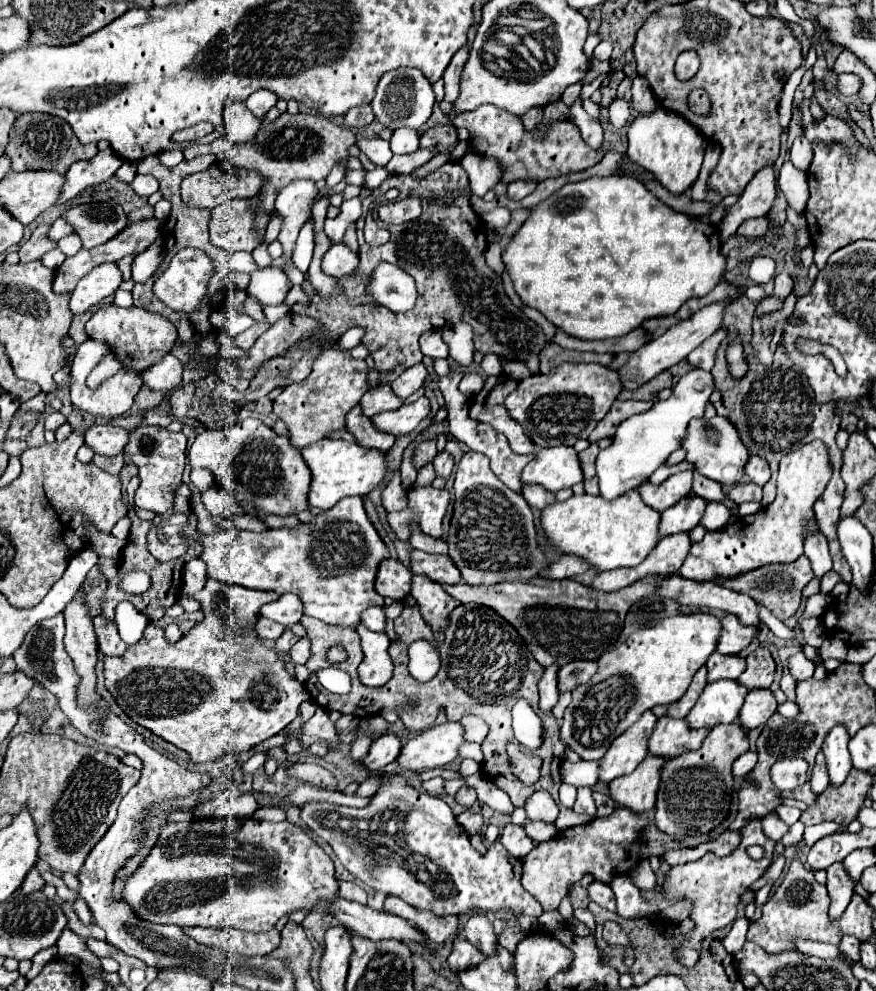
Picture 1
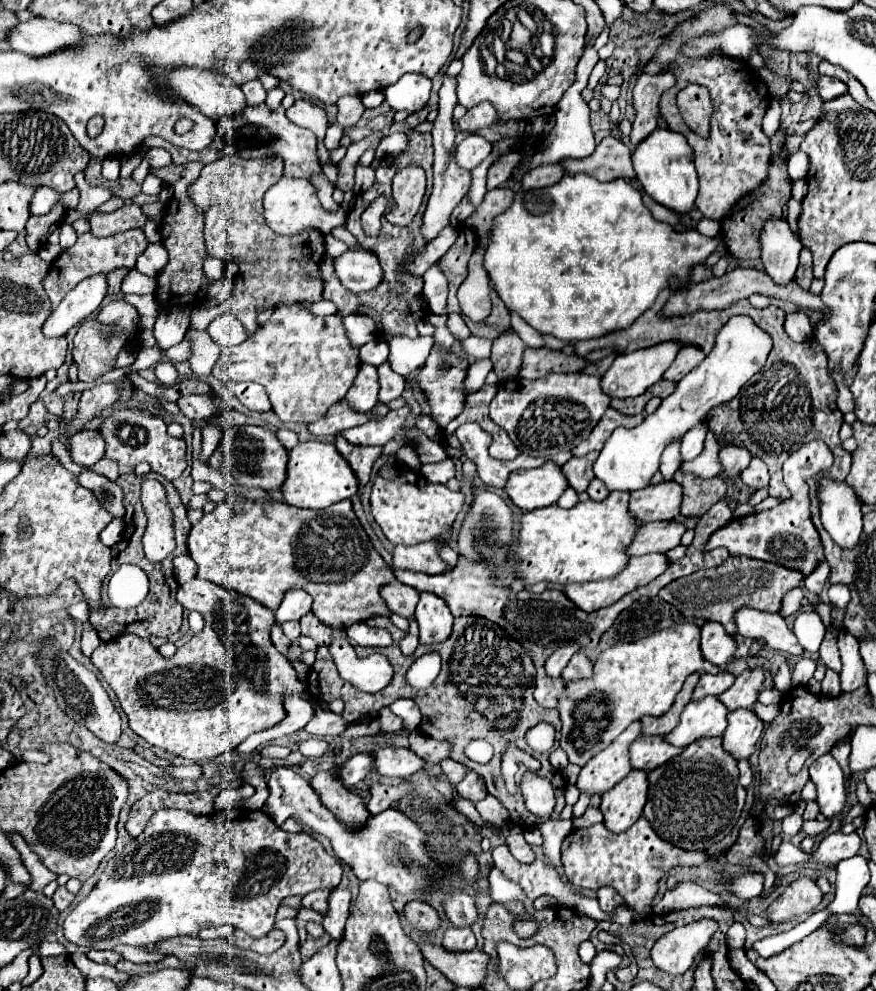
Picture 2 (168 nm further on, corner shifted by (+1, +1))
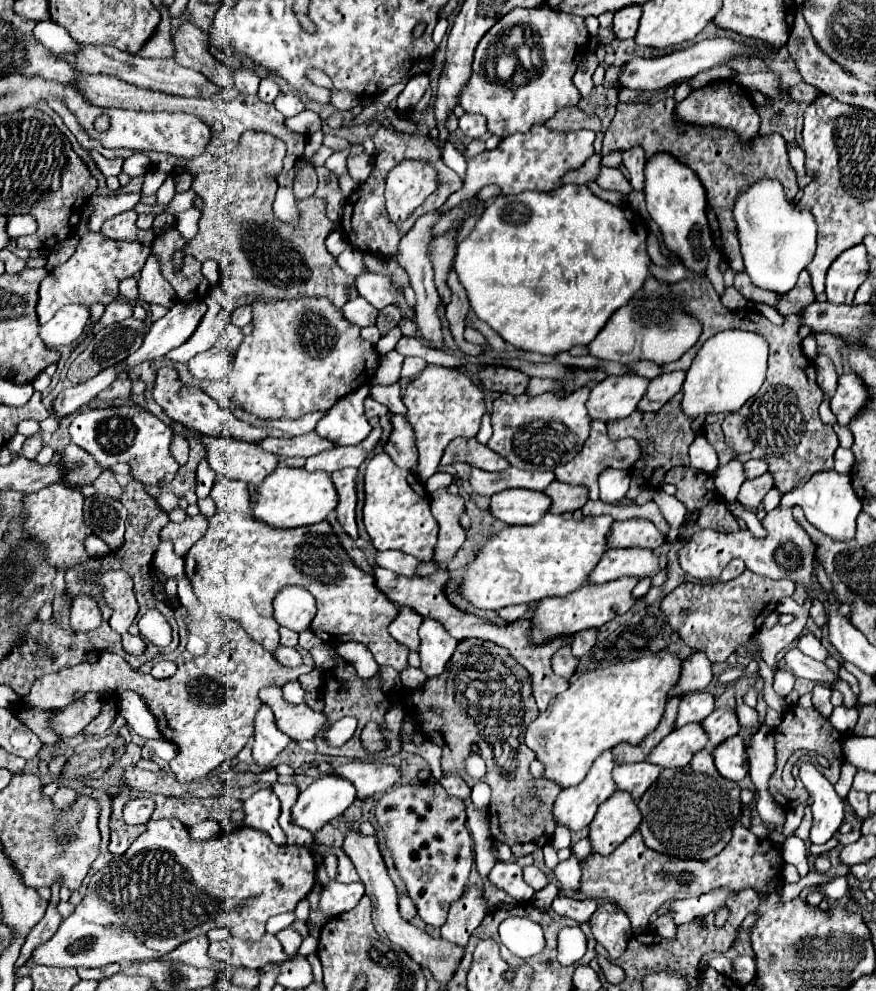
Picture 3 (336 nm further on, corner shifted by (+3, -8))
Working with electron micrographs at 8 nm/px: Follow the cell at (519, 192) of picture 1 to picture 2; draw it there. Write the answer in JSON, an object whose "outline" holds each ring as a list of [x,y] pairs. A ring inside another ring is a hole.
{"outline":[[[543,165],[527,171],[521,177],[521,189],[543,189],[549,185],[555,185],[563,177],[563,167],[561,165]]]}

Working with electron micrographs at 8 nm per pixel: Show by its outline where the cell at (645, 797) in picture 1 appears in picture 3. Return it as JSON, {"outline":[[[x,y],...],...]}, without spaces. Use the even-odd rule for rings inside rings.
{"outline":[[[615,792],[605,804],[599,806],[593,822],[589,824],[591,850],[607,856],[637,830],[639,822],[641,812],[631,794]]]}

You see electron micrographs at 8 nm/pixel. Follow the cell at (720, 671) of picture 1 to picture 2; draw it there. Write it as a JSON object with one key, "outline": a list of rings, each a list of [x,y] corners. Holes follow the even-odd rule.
{"outline":[[[719,671],[719,673],[703,673],[695,691],[693,691],[693,699],[701,699],[707,695],[721,695],[725,689],[729,689],[729,685],[735,681],[735,675],[729,671]]]}

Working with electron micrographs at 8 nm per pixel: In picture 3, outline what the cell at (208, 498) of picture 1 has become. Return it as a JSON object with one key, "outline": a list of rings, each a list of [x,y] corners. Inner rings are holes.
{"outline":[[[163,492],[159,496],[155,496],[160,507],[166,512],[170,512],[173,508],[178,508],[179,497],[172,492]]]}

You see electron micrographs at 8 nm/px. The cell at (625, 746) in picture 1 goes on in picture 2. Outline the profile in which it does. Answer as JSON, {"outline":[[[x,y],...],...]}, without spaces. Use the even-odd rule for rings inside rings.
{"outline":[[[641,721],[631,723],[607,749],[597,753],[579,773],[577,787],[583,791],[593,793],[605,793],[615,783],[619,783],[625,775],[631,771],[631,761],[627,761],[627,749],[631,747],[631,741],[635,741],[639,733]]]}

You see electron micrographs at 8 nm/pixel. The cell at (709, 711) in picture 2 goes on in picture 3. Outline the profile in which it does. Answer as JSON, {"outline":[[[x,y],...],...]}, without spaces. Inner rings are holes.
{"outline":[[[689,724],[667,734],[659,746],[653,748],[649,760],[661,768],[683,768],[705,746],[707,734],[703,732],[701,724]]]}

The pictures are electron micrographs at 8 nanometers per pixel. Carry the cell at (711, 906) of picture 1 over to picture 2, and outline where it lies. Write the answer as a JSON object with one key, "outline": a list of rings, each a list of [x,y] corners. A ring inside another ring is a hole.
{"outline":[[[703,919],[677,927],[675,931],[657,939],[657,943],[653,945],[653,963],[667,973],[683,975],[693,967],[695,957],[705,951],[715,929],[719,929],[719,925],[715,925],[715,919]]]}

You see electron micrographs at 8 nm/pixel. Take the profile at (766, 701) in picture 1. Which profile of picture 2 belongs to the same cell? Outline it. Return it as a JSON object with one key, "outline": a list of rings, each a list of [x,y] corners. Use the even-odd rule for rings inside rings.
{"outline":[[[735,709],[727,717],[729,727],[723,733],[723,747],[735,759],[749,759],[763,733],[763,721],[751,709]]]}

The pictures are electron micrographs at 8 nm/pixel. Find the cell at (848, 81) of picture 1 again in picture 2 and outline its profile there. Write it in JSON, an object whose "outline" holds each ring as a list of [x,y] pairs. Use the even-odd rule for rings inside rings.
{"outline":[[[819,77],[819,81],[817,81],[817,91],[819,91],[821,99],[831,101],[831,99],[841,97],[843,93],[847,93],[847,85],[843,85],[843,81],[833,79],[833,77]]]}

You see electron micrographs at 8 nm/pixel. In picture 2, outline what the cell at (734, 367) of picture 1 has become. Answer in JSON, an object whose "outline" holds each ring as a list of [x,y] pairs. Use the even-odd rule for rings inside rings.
{"outline":[[[731,317],[717,334],[715,349],[675,385],[675,391],[665,397],[651,415],[631,429],[619,427],[611,433],[593,465],[595,477],[601,479],[609,491],[637,491],[649,487],[653,475],[659,471],[659,459],[665,447],[679,441],[687,429],[705,421],[711,407],[731,401],[739,389],[763,369],[769,351],[771,337],[763,329],[749,317]]]}

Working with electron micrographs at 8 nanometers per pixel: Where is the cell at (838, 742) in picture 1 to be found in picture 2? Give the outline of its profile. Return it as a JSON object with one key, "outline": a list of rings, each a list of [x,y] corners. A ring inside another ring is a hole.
{"outline":[[[831,753],[821,755],[813,767],[809,767],[809,777],[817,785],[817,803],[825,817],[841,813],[845,805],[845,775],[841,765]]]}

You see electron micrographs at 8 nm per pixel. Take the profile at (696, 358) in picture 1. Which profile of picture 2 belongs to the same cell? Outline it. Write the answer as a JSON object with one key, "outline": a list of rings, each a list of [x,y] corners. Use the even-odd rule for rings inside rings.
{"outline":[[[687,345],[687,347],[683,347],[683,349],[679,351],[677,359],[671,363],[671,367],[665,371],[663,377],[669,379],[669,381],[673,381],[673,383],[677,383],[677,381],[681,381],[681,377],[683,377],[687,371],[691,371],[693,367],[697,367],[703,359],[705,359],[705,353],[701,351],[701,347],[697,347],[697,345]]]}

